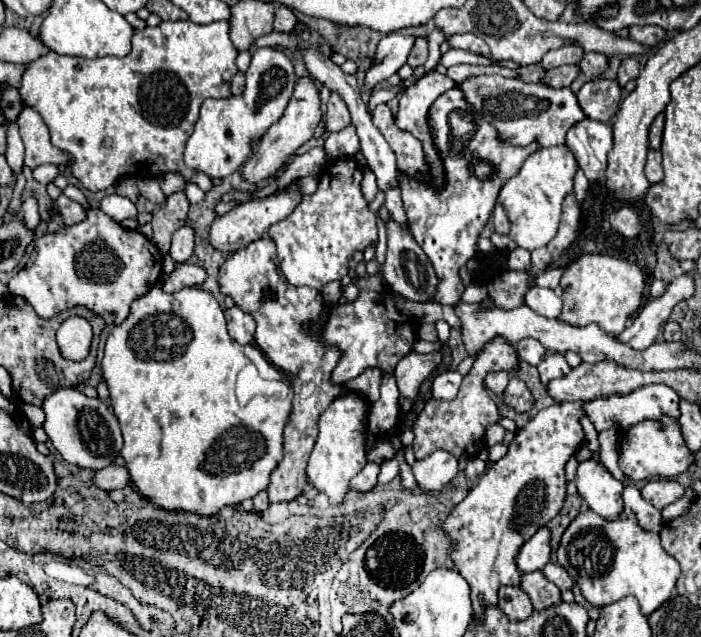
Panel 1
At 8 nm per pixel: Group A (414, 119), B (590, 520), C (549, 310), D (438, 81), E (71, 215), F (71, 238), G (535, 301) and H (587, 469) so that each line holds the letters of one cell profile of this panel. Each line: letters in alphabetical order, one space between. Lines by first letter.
A D
B
C G
E
F
H

